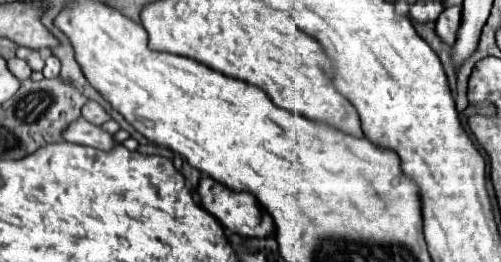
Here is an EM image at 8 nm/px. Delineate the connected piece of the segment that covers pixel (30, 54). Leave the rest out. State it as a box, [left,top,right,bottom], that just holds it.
[16,47,44,71]

